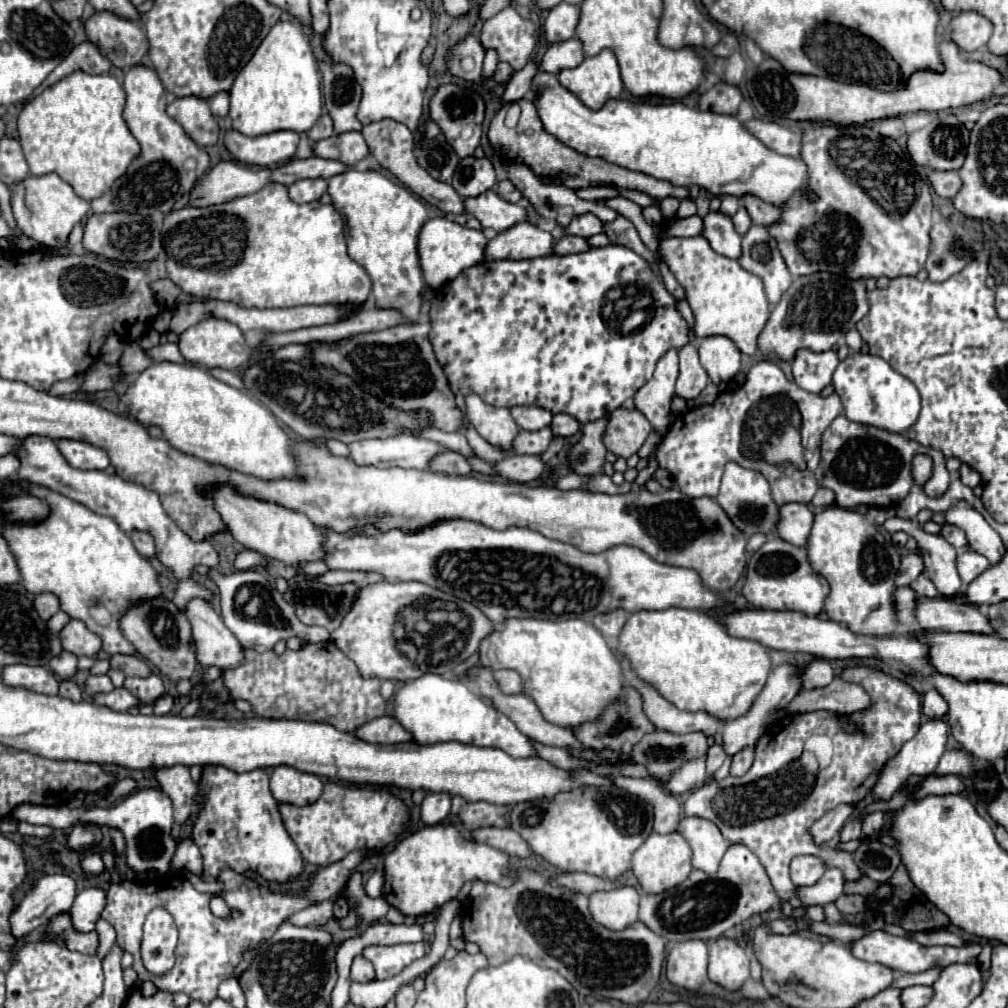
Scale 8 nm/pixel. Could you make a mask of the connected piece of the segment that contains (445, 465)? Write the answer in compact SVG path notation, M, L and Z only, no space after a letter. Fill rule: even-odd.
M441 452L437 454L429 468L427 470L433 470L433 472L443 472L443 474L459 474L459 476L467 476L471 474L471 466L467 462L465 456L457 454L457 452Z

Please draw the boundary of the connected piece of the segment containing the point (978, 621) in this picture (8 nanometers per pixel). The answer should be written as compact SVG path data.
M917 598L917 624L925 632L977 632L991 634L989 620L971 604L947 602L947 598Z

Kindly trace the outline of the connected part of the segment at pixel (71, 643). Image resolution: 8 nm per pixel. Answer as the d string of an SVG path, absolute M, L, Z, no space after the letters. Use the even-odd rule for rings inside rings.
M71 620L61 630L61 642L63 648L75 656L89 656L93 660L97 660L97 654L101 650L101 638L93 634L81 620Z

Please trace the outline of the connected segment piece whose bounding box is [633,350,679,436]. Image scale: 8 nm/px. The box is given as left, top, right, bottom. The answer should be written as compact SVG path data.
M669 350L659 362L653 372L653 378L635 394L633 402L635 408L645 414L645 418L651 422L655 434L665 436L671 426L671 396L675 390L675 380L679 374L679 362L677 352Z

